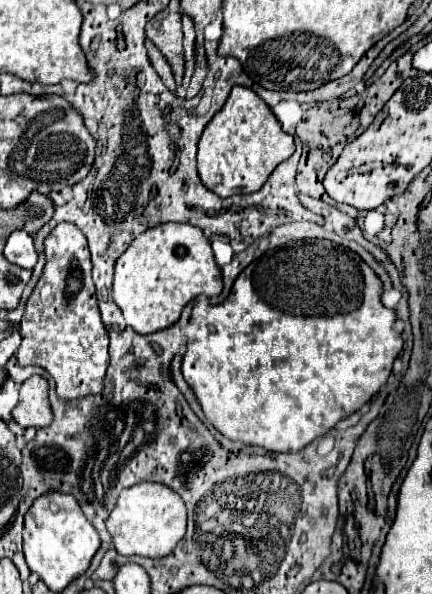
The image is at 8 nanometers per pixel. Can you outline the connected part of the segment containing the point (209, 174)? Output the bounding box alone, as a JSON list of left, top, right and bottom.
[197,86,293,198]

